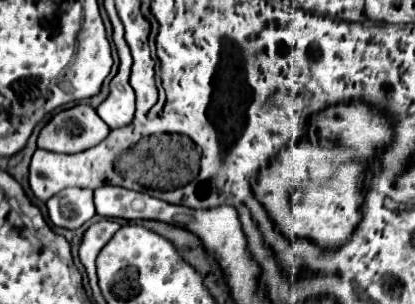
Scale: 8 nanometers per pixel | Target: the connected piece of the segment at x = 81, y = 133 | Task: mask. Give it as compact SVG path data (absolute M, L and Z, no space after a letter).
M77 104L57 112L41 130L37 146L51 152L75 154L97 146L109 134L109 126L89 104Z

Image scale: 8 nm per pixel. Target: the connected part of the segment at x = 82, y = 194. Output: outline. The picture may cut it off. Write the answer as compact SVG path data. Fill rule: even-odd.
M67 188L47 202L49 220L59 228L75 230L93 218L93 192L89 188Z

